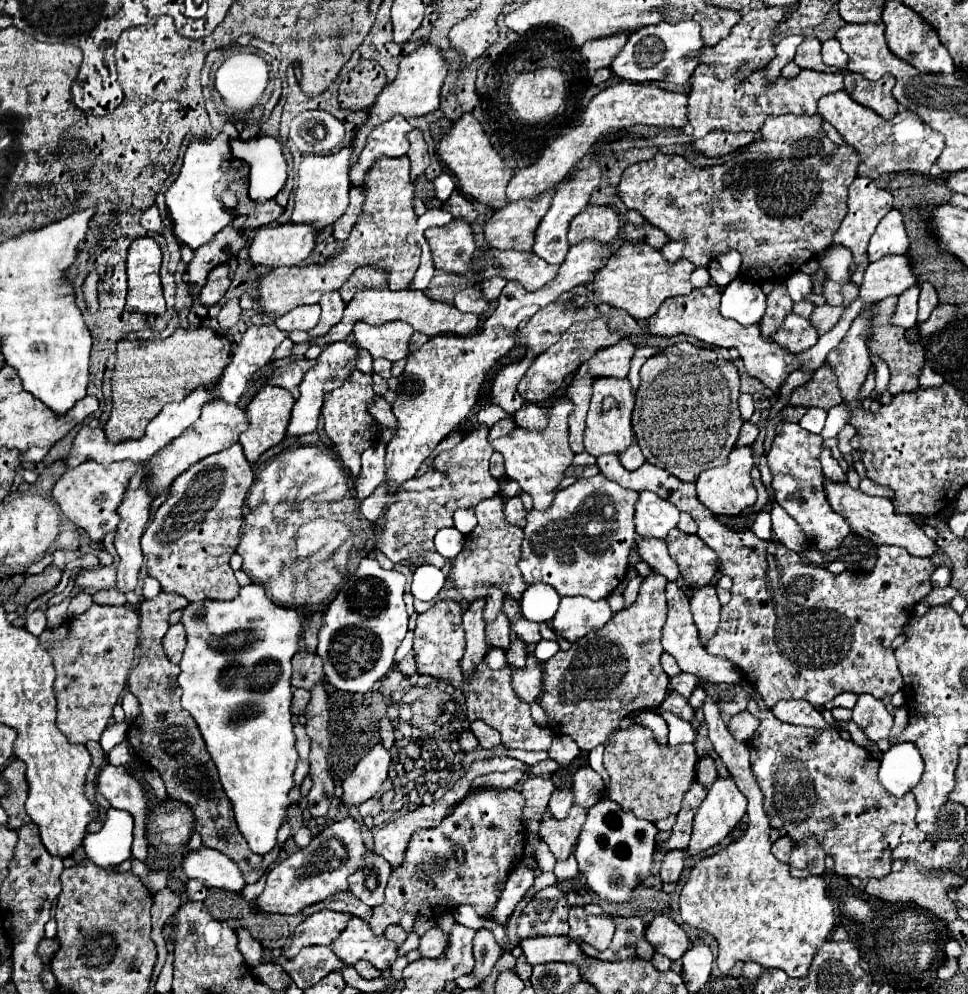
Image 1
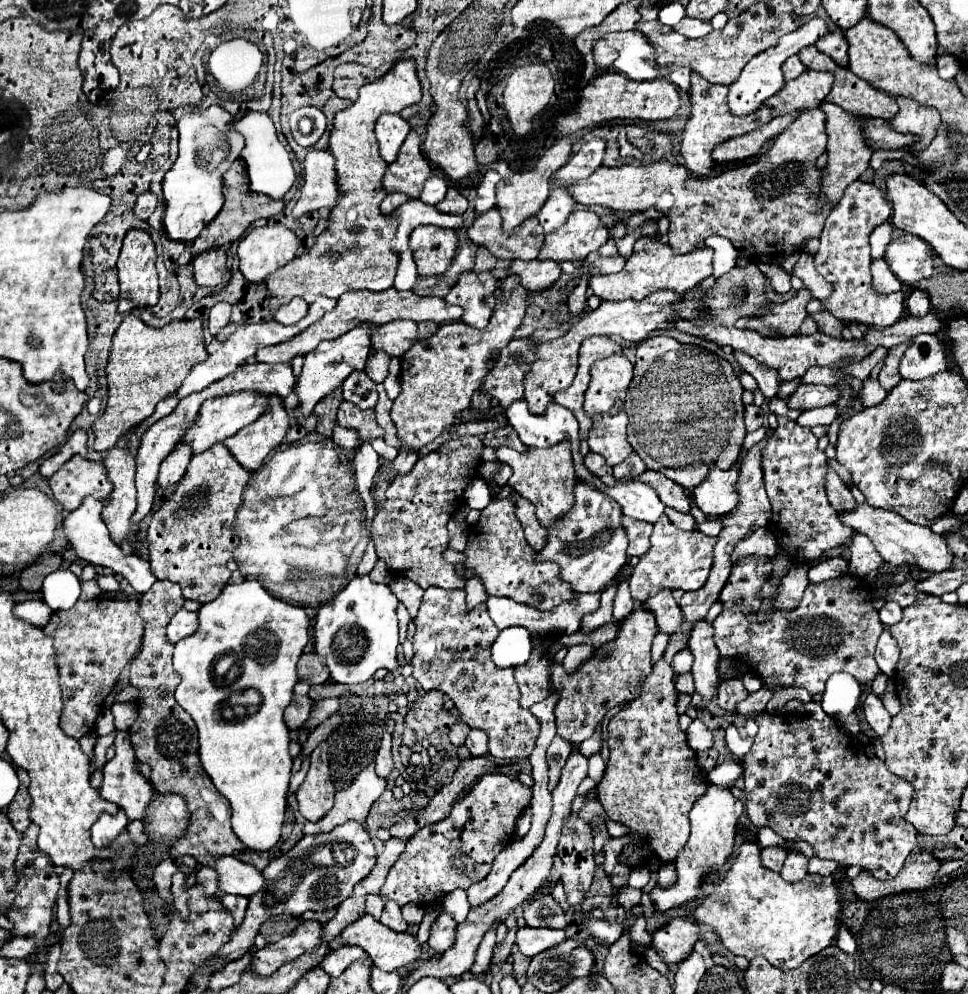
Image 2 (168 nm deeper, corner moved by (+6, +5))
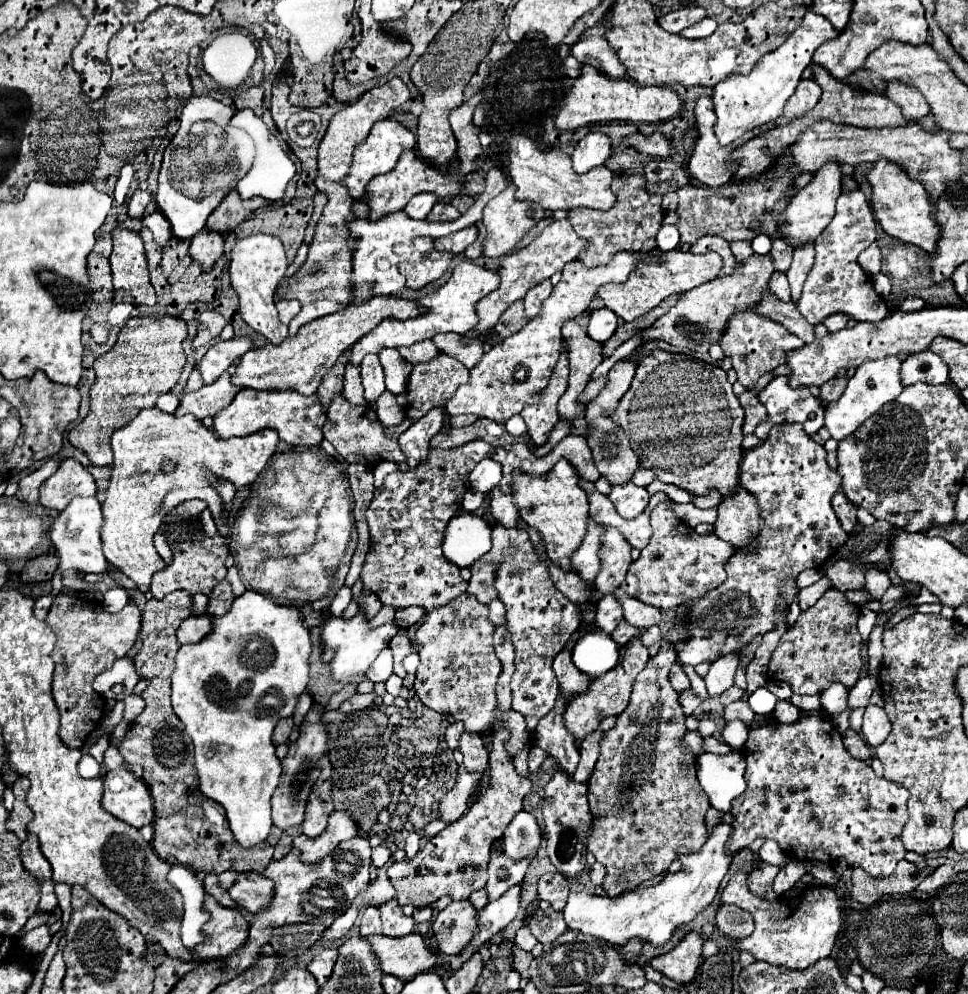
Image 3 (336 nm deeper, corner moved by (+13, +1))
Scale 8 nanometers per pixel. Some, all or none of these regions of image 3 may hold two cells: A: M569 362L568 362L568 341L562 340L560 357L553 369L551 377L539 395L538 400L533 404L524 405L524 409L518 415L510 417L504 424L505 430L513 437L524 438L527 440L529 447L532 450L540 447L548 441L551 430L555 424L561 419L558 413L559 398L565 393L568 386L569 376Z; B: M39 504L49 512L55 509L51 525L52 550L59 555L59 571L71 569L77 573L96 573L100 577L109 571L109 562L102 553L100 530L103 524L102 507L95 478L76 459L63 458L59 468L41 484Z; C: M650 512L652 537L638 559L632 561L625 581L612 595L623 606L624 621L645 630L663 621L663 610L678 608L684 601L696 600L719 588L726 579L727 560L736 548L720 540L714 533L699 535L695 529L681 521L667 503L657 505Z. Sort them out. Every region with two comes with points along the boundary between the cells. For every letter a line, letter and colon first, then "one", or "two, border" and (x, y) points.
A: two, border (520, 413), (526, 425), (528, 438), (535, 448)
B: two, border (98, 497), (95, 495), (75, 496), (61, 510), (55, 513)
C: two, border (620, 588), (634, 598), (662, 610)

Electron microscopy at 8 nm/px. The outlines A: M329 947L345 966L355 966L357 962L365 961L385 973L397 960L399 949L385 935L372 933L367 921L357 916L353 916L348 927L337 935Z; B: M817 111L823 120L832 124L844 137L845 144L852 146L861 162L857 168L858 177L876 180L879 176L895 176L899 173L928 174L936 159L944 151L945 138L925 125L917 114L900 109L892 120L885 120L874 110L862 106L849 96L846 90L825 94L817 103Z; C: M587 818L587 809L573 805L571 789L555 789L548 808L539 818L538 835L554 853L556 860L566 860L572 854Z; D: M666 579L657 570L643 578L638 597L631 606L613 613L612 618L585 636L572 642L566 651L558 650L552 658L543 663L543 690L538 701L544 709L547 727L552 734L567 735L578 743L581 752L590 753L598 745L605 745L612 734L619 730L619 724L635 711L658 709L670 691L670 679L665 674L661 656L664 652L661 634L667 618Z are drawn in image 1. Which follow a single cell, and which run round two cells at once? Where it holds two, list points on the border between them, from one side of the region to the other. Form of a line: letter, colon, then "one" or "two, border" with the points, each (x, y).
A: one
B: one
C: two, border (573, 806), (563, 818), (558, 818), (547, 810)
D: one

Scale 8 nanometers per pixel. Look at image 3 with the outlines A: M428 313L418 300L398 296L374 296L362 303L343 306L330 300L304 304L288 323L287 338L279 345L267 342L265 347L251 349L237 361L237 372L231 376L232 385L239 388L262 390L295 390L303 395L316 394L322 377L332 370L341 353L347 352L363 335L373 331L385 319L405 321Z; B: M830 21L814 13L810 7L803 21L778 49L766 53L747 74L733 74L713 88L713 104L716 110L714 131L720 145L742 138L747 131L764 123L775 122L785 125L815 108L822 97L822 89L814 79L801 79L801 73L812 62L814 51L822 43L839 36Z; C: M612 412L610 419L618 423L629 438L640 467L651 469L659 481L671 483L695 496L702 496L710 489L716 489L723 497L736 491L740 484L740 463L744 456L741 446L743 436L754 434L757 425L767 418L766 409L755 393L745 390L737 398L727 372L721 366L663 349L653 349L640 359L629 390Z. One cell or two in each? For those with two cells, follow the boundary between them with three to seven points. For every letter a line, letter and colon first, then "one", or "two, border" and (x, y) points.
A: two, border (344, 306), (334, 312), (319, 316), (305, 323), (291, 338), (287, 338)
B: two, border (801, 79), (796, 84), (794, 91), (786, 99), (779, 117)
C: two, border (738, 398), (743, 409), (741, 432), (744, 435)

